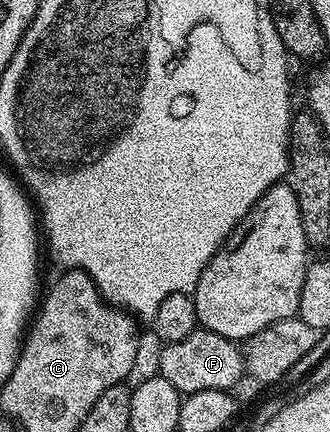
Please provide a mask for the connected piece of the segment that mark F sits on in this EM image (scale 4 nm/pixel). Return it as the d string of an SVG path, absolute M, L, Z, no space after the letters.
M199 328L184 340L163 345L159 370L159 375L183 395L208 390L232 390L244 376L245 359L233 339Z

